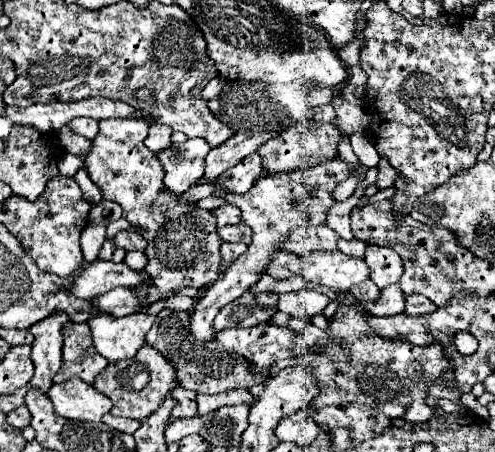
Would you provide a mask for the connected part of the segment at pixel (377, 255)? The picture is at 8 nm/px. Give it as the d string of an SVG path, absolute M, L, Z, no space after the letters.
M367 246L363 260L371 270L369 278L377 284L377 288L385 288L389 284L399 282L403 274L401 258L387 246Z

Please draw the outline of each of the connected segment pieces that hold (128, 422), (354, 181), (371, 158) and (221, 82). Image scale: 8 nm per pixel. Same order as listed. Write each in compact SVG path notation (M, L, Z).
M105 414L103 416L103 422L119 432L127 432L127 434L133 434L137 428L139 428L139 422L137 420L131 420L131 418L115 418L111 414Z
M351 174L347 180L343 180L343 182L337 184L337 188L333 190L333 198L335 198L335 200L345 200L345 198L349 198L361 182L363 182L363 178L361 178L359 174Z
M354 133L350 136L352 149L359 161L368 169L377 167L380 157L375 149L375 140L365 133Z
M217 76L217 78L213 78L213 80L203 88L201 96L203 96L203 98L207 98L207 100L217 98L217 96L221 94L221 90L225 88L225 84L227 84L227 80L225 80L225 78L221 78L221 76Z

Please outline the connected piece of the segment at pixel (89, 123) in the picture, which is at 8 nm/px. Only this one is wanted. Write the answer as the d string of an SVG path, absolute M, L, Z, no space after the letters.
M73 118L67 126L71 128L71 132L81 134L85 138L95 138L97 132L99 132L97 120L93 120L93 118Z

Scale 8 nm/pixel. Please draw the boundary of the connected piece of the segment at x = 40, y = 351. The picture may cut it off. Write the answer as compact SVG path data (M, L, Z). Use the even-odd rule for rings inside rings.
M53 312L45 320L39 320L29 328L33 332L35 342L31 350L31 360L35 364L35 376L31 378L31 386L41 390L49 390L53 384L53 376L61 368L61 352L63 352L63 326L69 322L65 312Z

